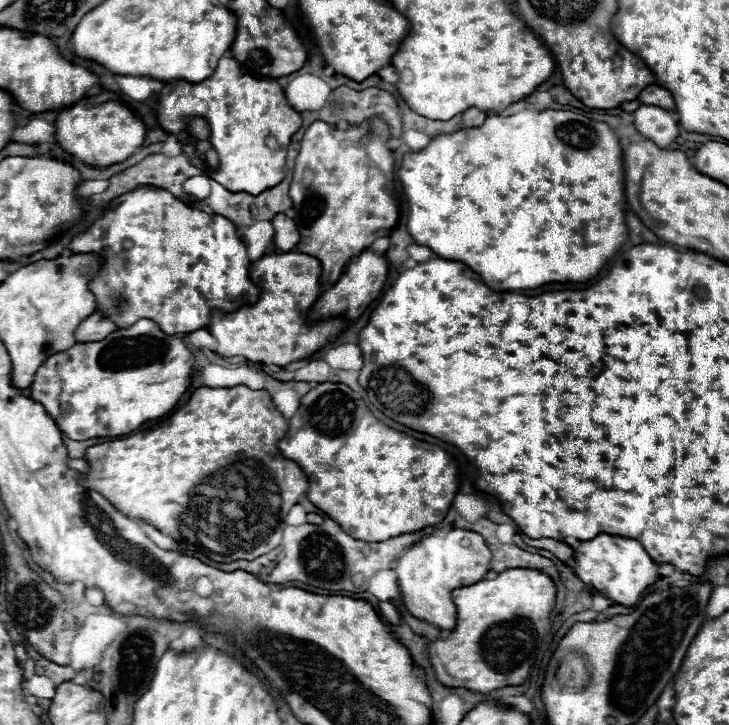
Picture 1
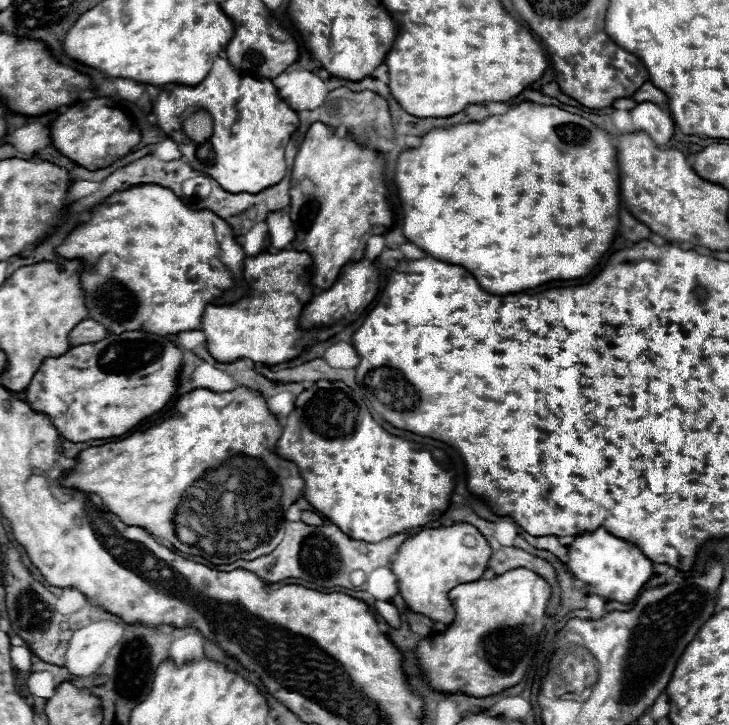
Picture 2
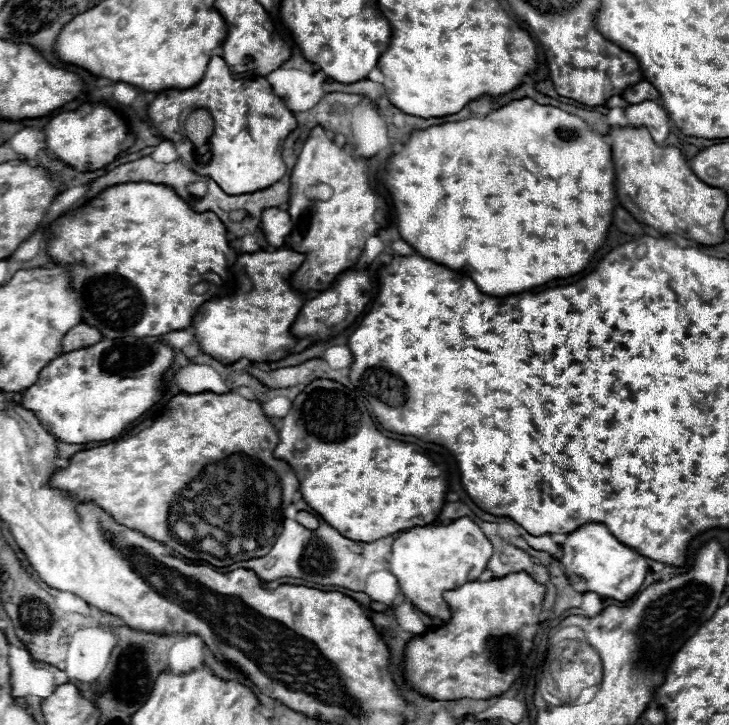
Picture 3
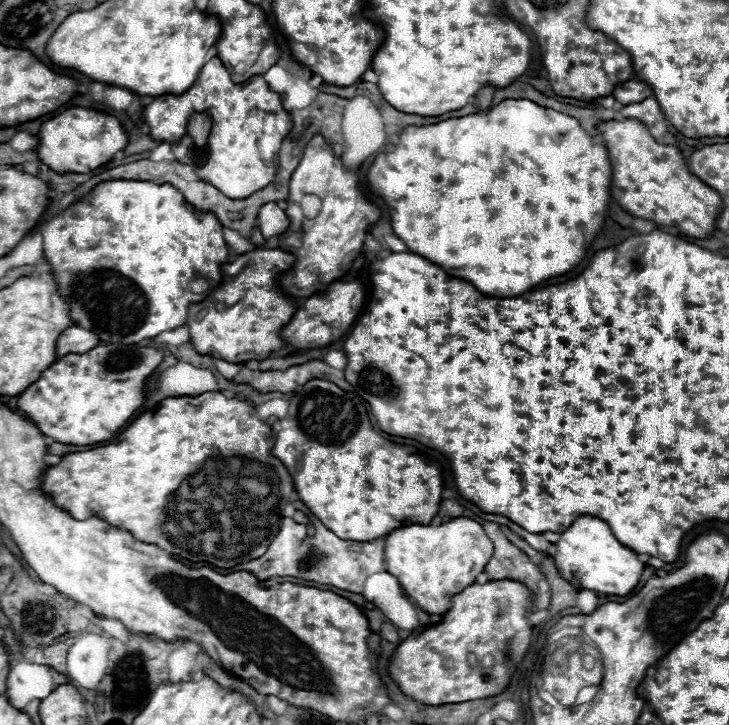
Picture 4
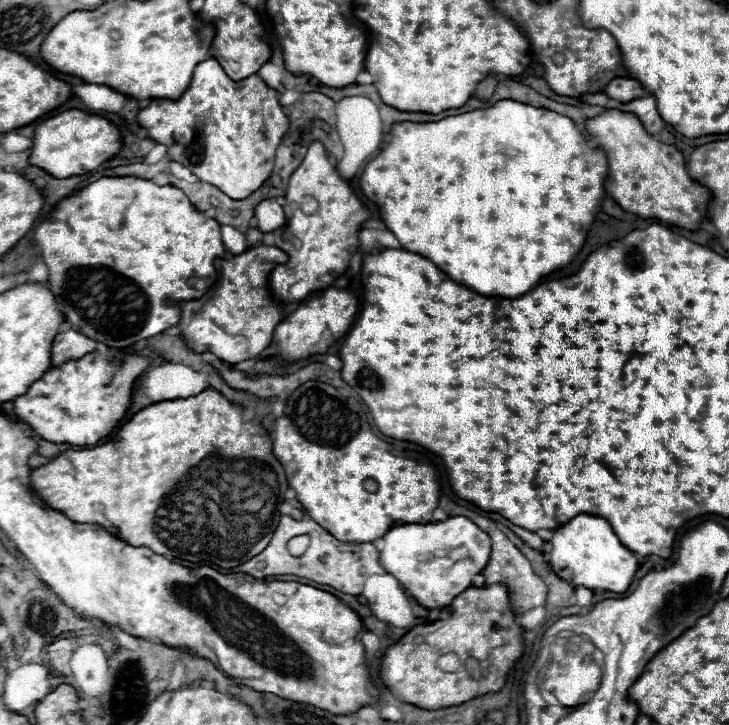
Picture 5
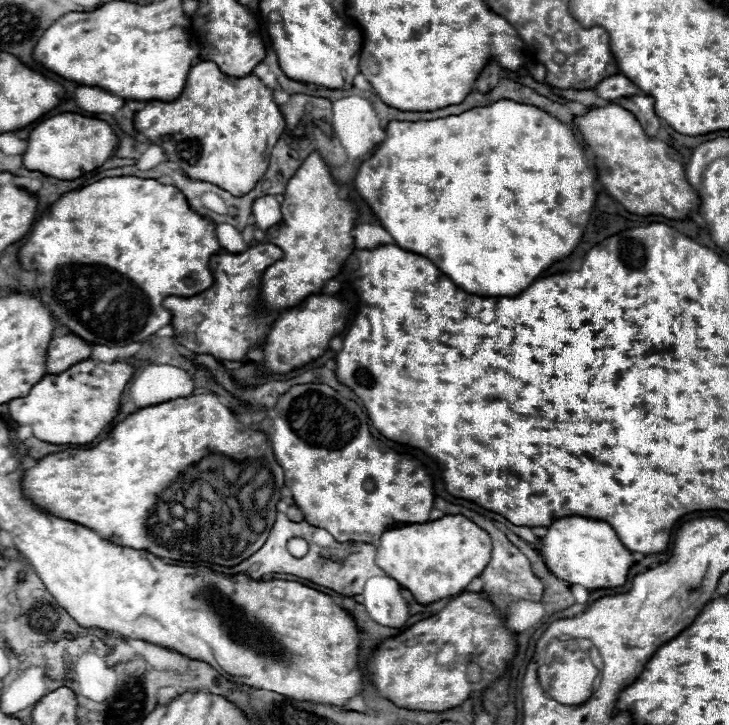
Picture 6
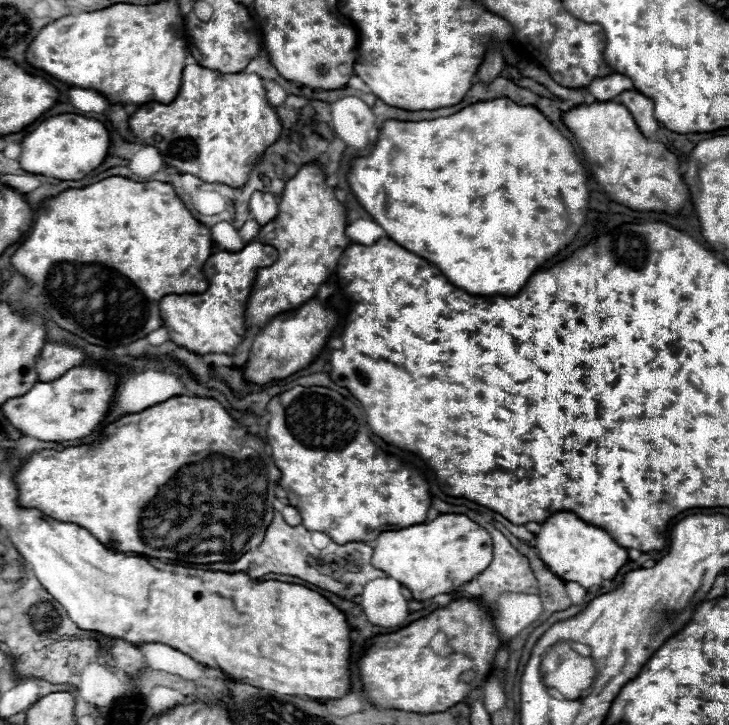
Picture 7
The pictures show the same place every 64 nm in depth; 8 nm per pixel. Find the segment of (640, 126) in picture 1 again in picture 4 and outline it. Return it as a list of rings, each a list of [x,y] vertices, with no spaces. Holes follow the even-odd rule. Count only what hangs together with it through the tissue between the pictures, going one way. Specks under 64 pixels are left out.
[[[646,98],[642,102],[634,102],[634,104],[626,104],[620,108],[620,114],[624,118],[636,118],[640,120],[648,130],[650,134],[658,140],[666,134],[666,128],[668,128],[668,122],[656,102],[656,98]]]

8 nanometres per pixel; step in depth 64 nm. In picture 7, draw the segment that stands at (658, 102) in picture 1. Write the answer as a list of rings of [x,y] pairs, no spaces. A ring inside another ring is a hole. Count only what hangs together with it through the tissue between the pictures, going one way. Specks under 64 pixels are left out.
[[[608,74],[602,78],[592,80],[592,84],[588,86],[588,92],[596,98],[596,100],[612,100],[614,96],[622,94],[624,90],[634,90],[634,84],[630,78],[622,76],[622,74]]]

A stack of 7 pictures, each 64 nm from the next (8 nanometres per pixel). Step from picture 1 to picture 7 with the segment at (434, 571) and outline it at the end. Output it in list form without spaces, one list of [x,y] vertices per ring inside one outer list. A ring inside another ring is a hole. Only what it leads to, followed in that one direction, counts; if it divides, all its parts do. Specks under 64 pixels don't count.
[[[440,514],[432,522],[382,532],[374,542],[372,566],[394,580],[400,580],[416,600],[428,600],[436,594],[450,594],[470,582],[492,562],[490,534],[464,514]]]

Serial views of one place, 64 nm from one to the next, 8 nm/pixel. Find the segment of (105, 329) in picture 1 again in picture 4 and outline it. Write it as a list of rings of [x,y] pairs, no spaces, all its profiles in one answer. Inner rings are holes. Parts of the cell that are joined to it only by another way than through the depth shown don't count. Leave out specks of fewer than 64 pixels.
[[[70,326],[56,340],[56,358],[66,356],[68,352],[88,352],[96,348],[96,344],[100,344],[100,340],[94,332],[78,326]]]

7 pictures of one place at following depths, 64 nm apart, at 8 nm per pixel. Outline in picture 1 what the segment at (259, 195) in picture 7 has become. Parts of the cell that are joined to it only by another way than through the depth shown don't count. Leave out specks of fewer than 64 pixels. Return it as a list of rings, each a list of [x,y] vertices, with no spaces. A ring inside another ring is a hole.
[[[276,214],[270,222],[274,228],[274,246],[284,252],[292,250],[300,240],[300,232],[298,232],[294,220],[288,218],[286,214]]]

